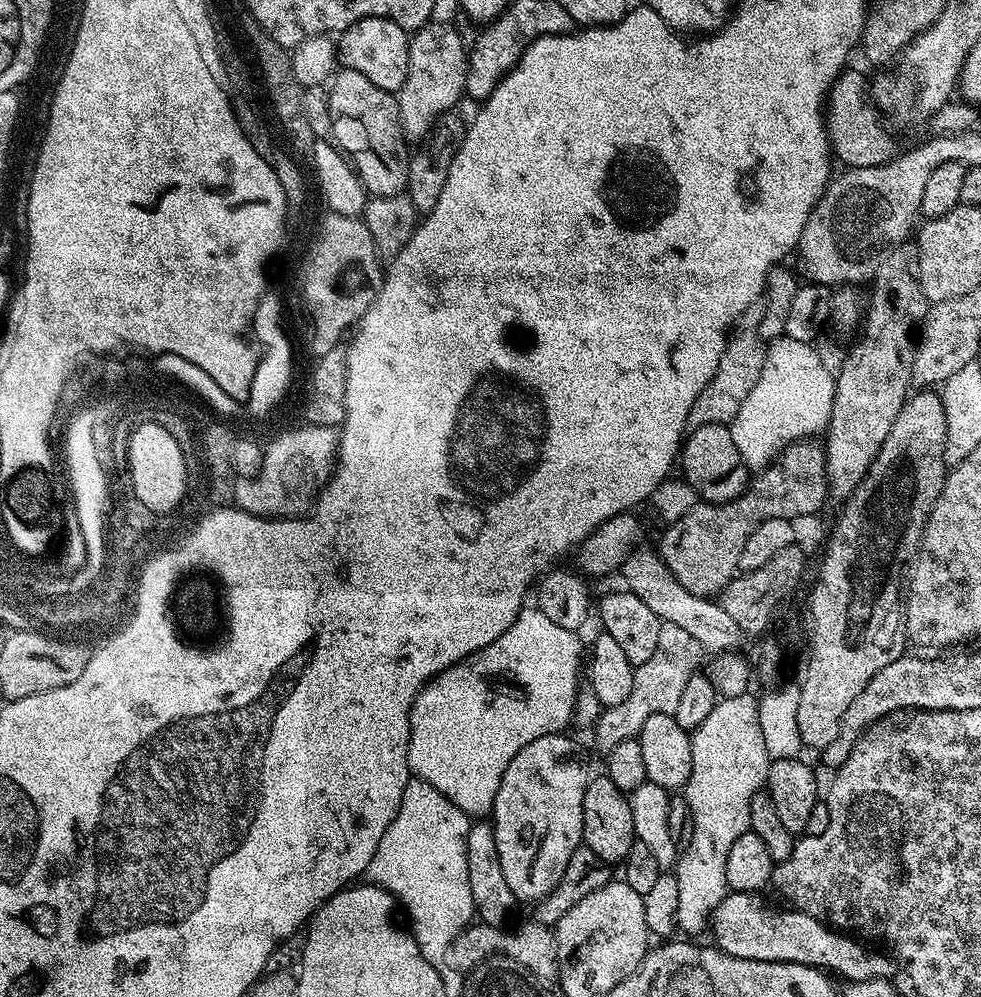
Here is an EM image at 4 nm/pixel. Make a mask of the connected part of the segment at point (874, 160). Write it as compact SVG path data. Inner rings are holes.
M854 68L844 69L826 98L825 128L835 159L848 168L869 168L893 159L898 147L881 121L879 109L868 99L868 78Z

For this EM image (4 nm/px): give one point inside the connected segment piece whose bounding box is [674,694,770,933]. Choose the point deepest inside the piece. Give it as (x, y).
(730, 762)

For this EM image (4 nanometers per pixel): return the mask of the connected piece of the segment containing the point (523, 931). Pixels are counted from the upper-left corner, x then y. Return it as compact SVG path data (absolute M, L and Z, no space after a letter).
M530 920L518 925L514 930L510 929L492 927L483 922L471 923L449 945L448 954L453 962L451 965L457 971L468 972L494 955L500 955L515 961L529 973L534 972L540 978L555 981L559 977L559 972L557 946L554 943L552 928L540 921Z

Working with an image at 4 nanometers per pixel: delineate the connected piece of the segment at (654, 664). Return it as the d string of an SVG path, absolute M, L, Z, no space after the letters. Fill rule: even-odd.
M661 621L658 634L658 647L645 663L637 665L633 672L634 682L630 694L620 703L607 707L598 717L594 730L596 740L603 751L608 751L622 741L635 739L640 730L654 713L673 715L679 701L679 695L686 682L697 673L697 668L706 650L696 638L674 622Z

